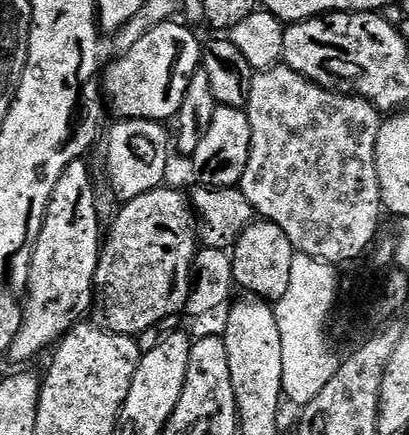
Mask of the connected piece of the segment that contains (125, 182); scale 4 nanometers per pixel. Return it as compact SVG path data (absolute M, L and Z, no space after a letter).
M126 120L116 121L118 124L109 132L109 141L105 144L105 168L107 179L116 195L122 201L139 198L139 194L147 194L151 190L162 187L166 183L165 171L169 168L169 148L171 152L171 132L164 123L156 120Z

